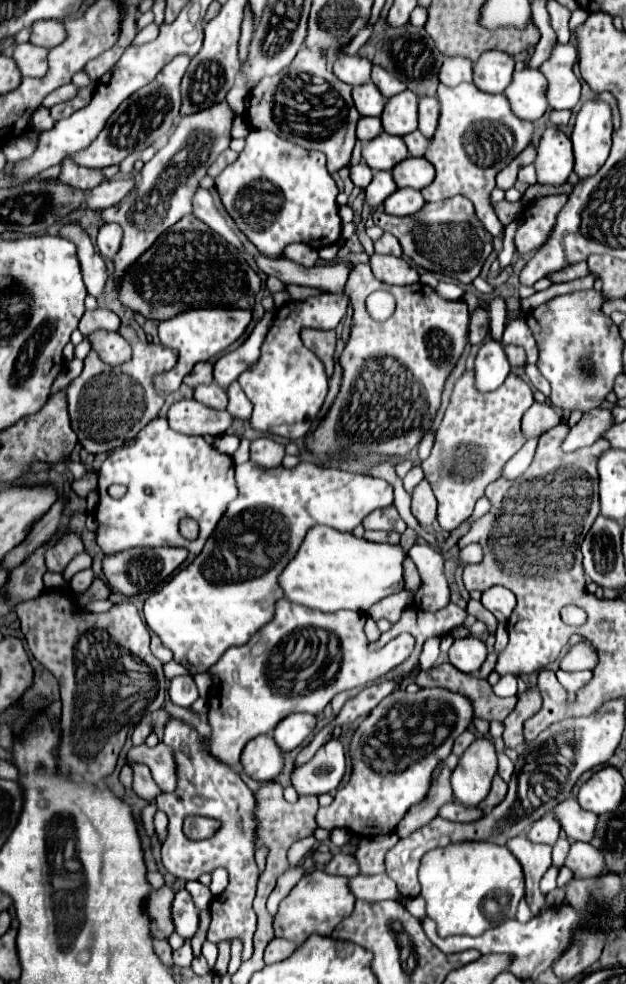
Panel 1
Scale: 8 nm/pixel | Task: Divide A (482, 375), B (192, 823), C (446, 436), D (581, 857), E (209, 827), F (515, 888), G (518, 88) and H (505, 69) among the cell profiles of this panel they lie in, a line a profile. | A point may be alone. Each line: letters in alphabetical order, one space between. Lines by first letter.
A
B E
C
D
F
G
H

